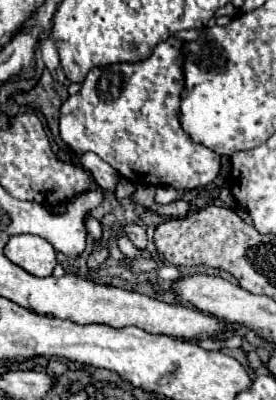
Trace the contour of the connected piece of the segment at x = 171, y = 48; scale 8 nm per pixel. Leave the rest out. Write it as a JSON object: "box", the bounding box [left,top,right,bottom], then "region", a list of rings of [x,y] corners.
{"box":[59,35,219,191],"region":[[[171,35],[155,47],[151,57],[137,63],[113,63],[93,67],[85,77],[79,93],[71,95],[59,111],[61,139],[77,153],[97,153],[103,161],[115,167],[125,179],[135,185],[171,185],[177,191],[205,187],[219,171],[219,155],[201,143],[193,143],[181,129],[179,103],[183,91],[183,47],[187,43]]]}

